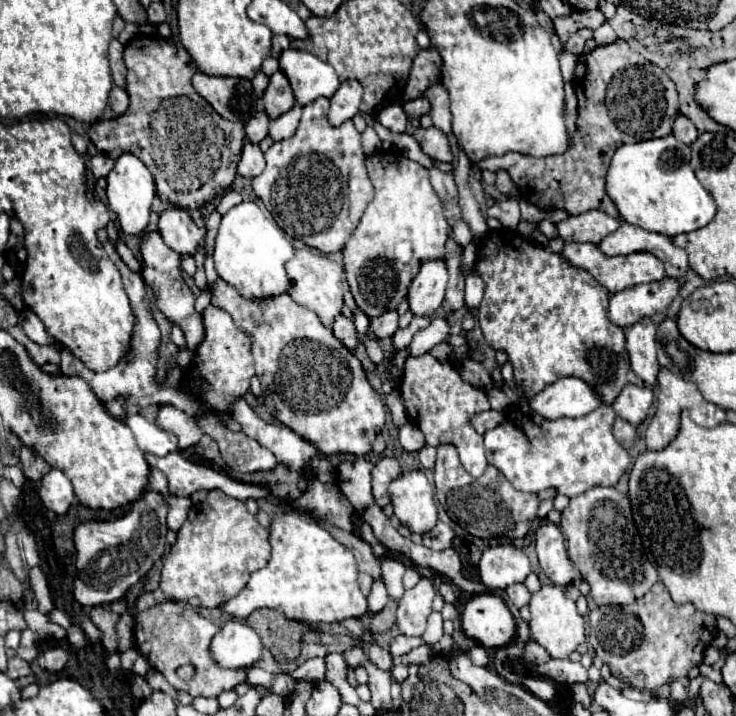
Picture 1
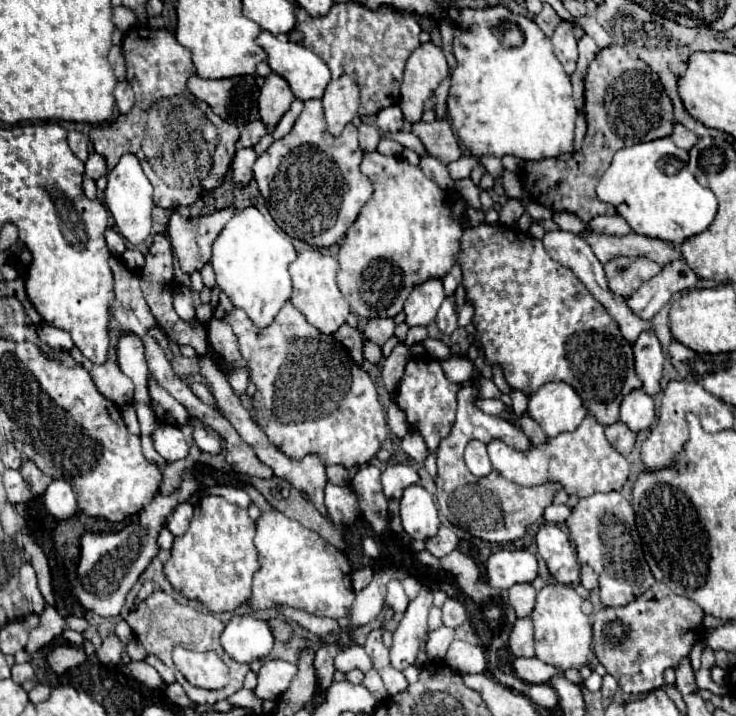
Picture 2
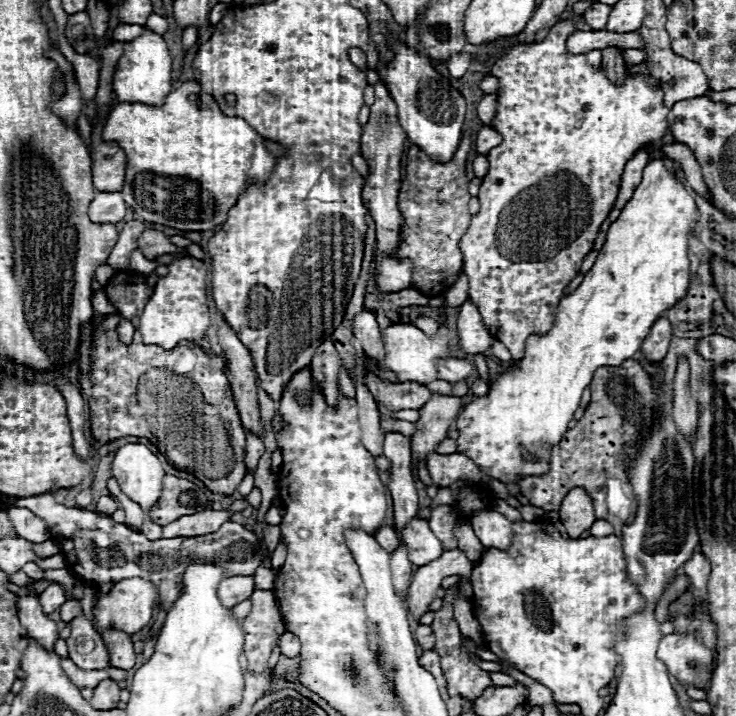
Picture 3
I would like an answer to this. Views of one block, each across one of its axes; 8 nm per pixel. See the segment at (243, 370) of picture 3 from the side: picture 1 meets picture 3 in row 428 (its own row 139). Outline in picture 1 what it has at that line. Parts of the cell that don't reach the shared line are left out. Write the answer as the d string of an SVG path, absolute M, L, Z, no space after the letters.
M258 112L254 114L254 118L250 118L246 122L246 138L250 142L260 142L268 136L268 126L270 126L270 118L266 112Z

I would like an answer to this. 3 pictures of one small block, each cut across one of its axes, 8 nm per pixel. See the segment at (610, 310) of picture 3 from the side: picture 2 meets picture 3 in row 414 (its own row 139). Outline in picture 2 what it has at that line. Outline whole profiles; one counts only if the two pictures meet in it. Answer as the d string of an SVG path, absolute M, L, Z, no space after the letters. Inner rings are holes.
M484 6L484 8L462 8L456 20L452 52L456 66L450 74L450 96L448 116L454 134L468 148L474 158L480 156L506 156L512 154L522 160L544 160L556 158L574 150L574 120L578 116L572 98L570 76L562 70L550 38L538 28L534 20L510 12L506 6ZM506 30L522 30L520 38L512 46L502 46L502 34Z

